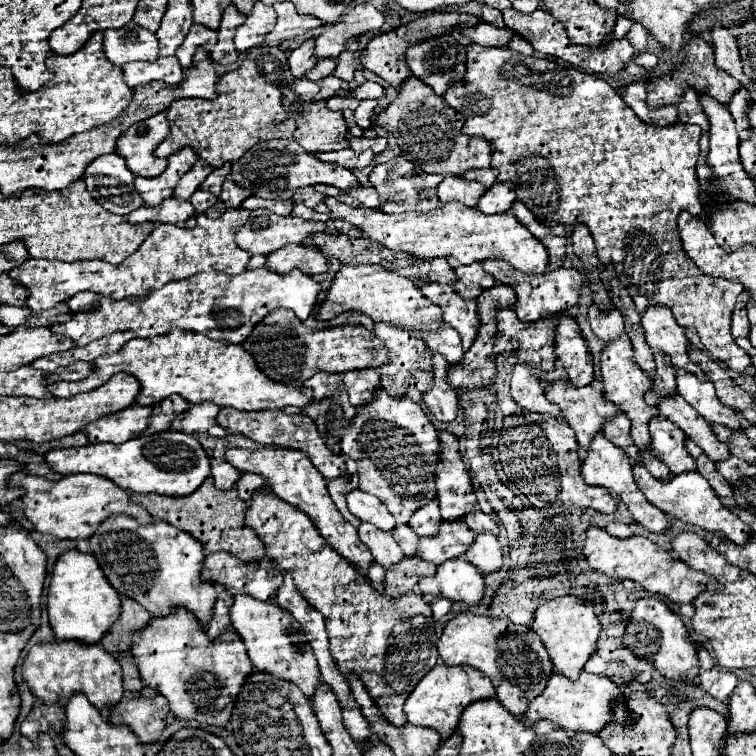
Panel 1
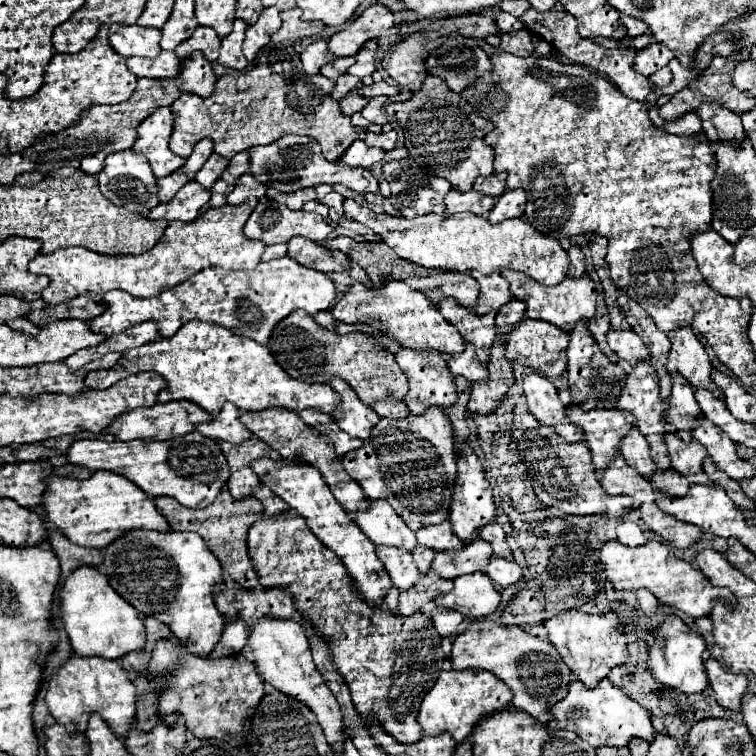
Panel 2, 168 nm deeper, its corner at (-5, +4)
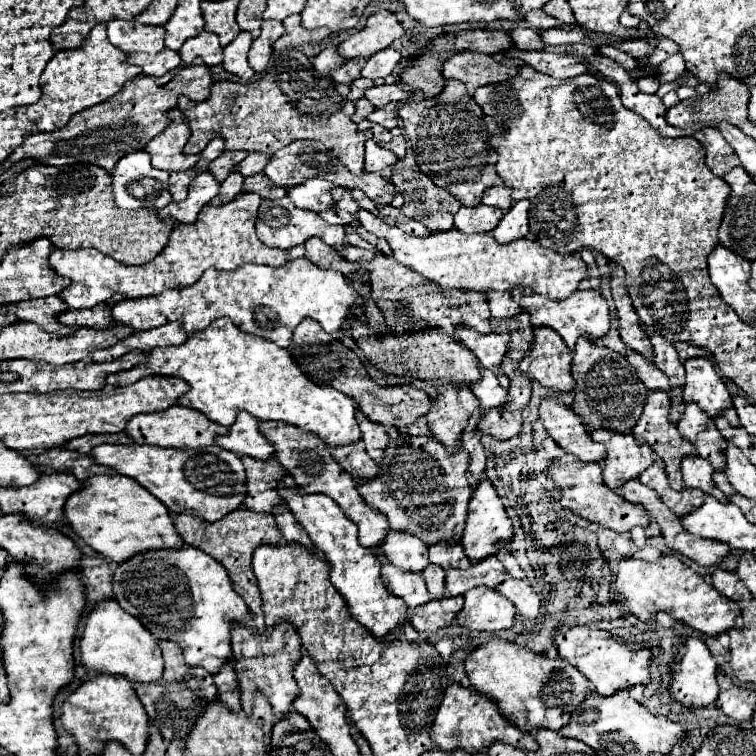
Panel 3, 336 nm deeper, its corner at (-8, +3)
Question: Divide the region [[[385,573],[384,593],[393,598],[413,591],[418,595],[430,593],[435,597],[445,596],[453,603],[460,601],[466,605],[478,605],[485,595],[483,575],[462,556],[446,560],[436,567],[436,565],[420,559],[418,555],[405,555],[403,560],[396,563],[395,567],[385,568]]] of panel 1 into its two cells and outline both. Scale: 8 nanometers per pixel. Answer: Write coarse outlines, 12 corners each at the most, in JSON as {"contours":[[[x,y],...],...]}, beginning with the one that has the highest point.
{"contours":[[[405,555],[385,568],[385,592],[397,597],[413,591],[436,565]],[[461,556],[440,564],[413,592],[478,605],[485,583]]]}

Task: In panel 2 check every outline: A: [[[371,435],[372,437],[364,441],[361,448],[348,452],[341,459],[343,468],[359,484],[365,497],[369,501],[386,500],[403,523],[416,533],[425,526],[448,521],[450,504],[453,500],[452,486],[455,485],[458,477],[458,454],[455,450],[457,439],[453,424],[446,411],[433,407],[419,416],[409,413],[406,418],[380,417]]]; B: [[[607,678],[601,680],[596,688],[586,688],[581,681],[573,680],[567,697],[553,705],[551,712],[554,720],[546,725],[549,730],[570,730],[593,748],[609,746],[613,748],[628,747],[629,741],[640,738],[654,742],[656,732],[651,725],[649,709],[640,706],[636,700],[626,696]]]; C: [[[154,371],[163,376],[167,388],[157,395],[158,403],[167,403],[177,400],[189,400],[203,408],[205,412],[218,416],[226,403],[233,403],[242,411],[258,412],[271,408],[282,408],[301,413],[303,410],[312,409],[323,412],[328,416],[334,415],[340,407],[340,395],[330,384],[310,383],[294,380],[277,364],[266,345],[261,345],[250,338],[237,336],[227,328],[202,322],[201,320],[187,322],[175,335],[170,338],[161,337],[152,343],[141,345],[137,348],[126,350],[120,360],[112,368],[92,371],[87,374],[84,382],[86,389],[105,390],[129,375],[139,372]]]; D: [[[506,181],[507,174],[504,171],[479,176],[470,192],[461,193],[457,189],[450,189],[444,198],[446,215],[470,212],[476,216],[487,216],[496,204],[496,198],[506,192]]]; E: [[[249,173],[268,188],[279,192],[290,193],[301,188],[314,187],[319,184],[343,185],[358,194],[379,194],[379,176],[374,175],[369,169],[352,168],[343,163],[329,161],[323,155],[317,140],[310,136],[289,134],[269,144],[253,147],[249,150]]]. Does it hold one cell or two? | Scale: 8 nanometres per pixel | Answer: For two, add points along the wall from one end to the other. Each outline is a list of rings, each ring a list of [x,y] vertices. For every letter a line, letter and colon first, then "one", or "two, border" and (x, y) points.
A: one
B: one
C: one
D: two, border (471, 189), (483, 192), (495, 198)
E: one

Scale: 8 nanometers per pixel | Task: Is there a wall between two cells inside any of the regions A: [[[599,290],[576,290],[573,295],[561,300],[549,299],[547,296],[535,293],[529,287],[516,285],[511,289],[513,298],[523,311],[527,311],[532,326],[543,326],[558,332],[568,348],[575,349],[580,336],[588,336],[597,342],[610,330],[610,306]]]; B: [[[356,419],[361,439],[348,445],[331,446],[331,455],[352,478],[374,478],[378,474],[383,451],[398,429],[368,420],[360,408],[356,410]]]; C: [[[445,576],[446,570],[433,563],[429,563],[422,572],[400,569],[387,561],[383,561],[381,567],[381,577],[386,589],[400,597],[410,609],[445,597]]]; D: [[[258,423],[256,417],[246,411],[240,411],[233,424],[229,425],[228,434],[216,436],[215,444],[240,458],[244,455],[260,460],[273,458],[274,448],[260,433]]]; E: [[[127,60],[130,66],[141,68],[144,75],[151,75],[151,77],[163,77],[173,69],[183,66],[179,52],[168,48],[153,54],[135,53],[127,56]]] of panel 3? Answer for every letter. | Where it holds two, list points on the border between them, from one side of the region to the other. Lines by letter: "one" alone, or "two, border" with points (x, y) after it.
A: one
B: two, border (361, 438), (364, 449), (378, 464)
C: two, border (421, 572), (421, 577), (432, 599)
D: one
E: one

